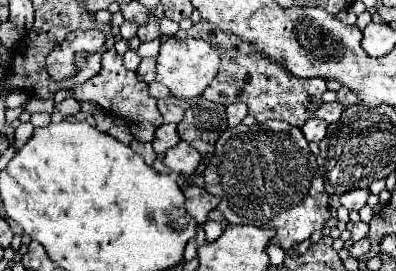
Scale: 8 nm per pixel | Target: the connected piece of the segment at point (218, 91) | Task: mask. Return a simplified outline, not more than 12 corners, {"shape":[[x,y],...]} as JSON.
{"shape":[[199,21],[187,35],[221,53],[201,97],[243,101],[259,123],[315,117],[327,81],[291,77],[233,33]]}

